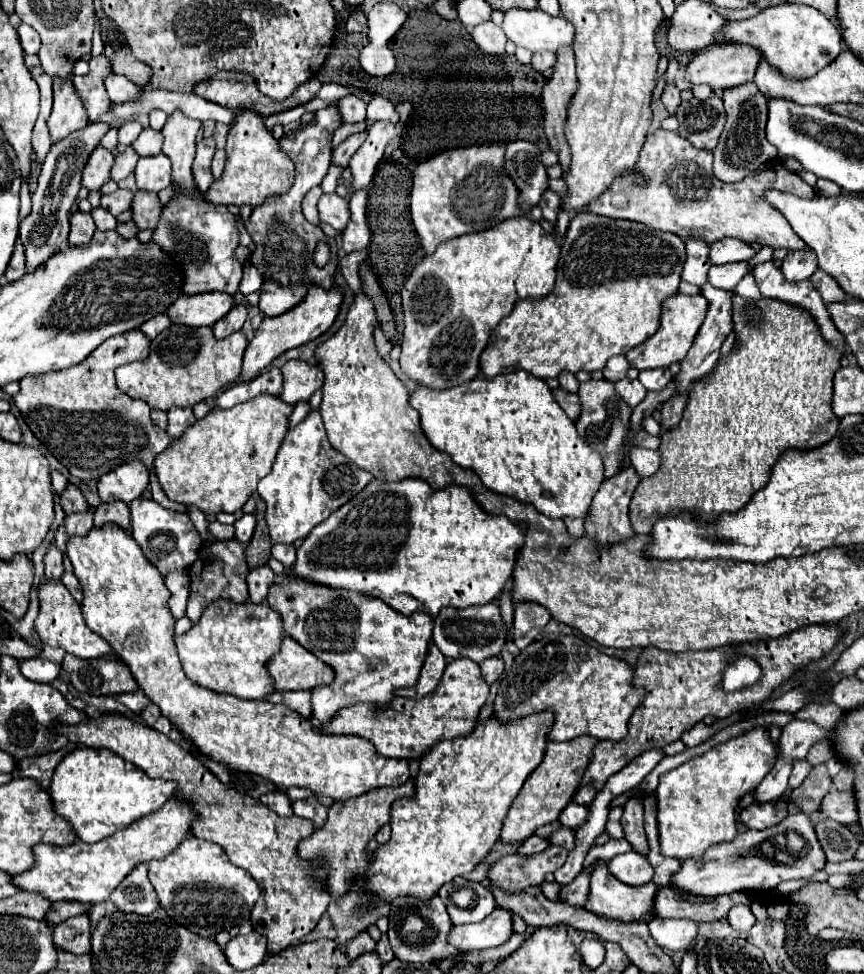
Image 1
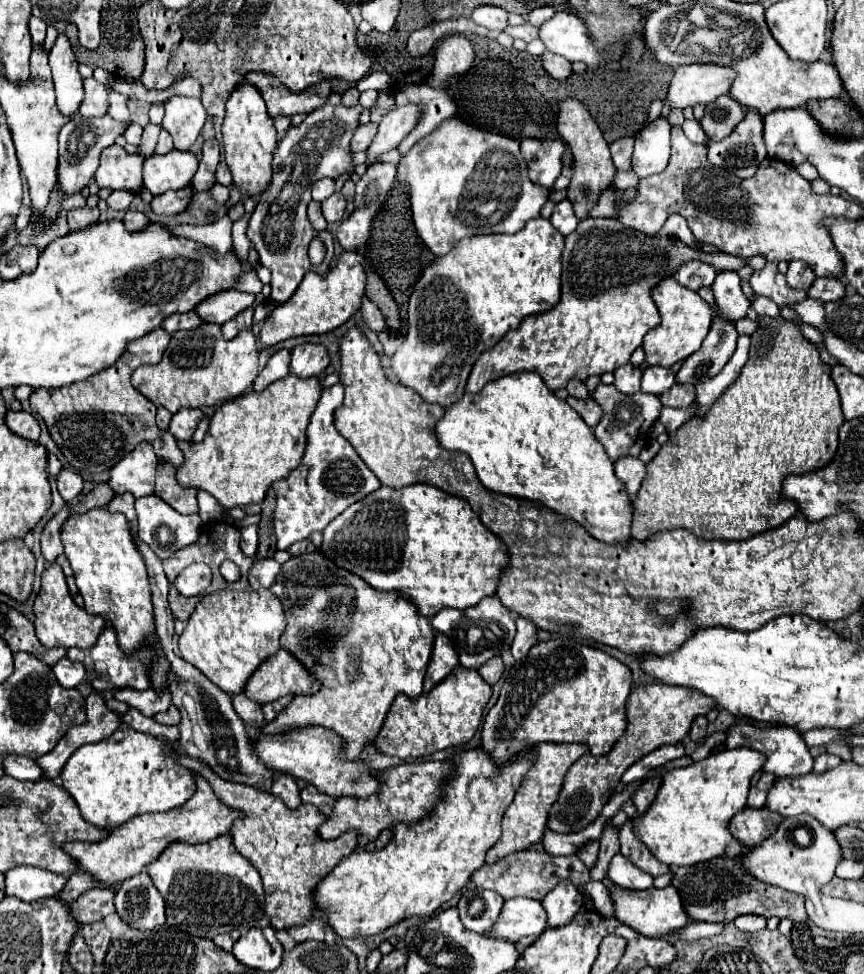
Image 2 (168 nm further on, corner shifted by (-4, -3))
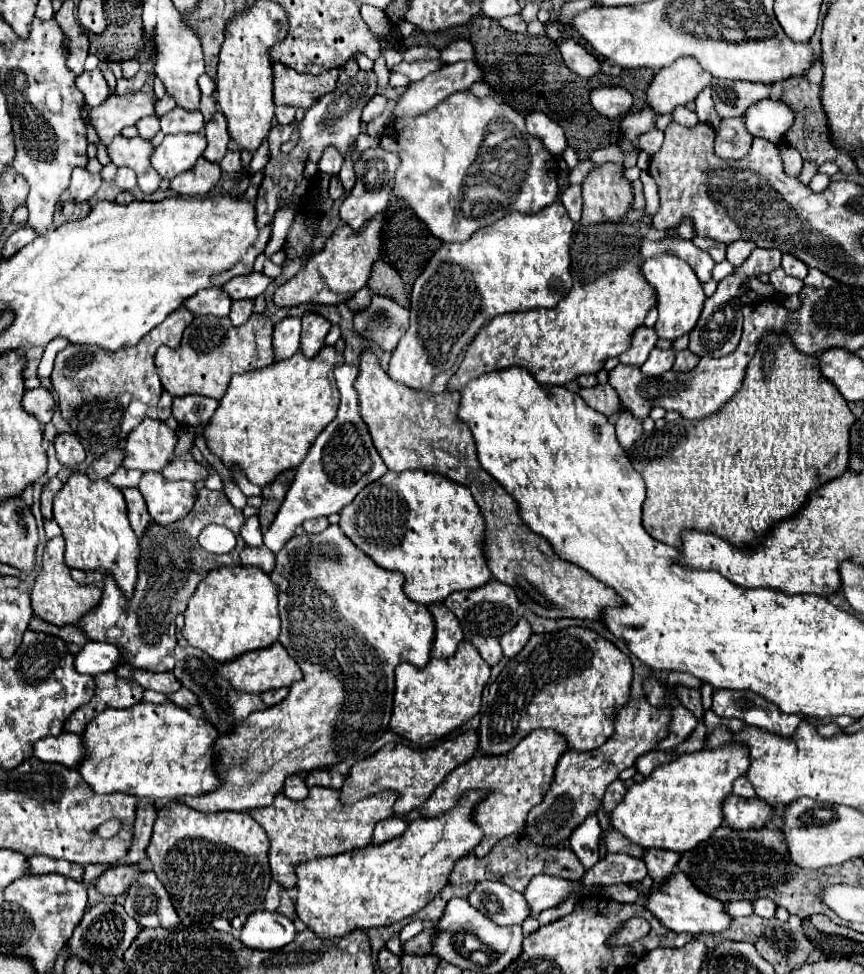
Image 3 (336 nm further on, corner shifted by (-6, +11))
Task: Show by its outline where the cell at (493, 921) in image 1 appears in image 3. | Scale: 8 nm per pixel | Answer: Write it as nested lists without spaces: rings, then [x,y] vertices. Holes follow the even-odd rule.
[[[537,875],[531,879],[527,889],[523,891],[523,897],[527,905],[531,905],[531,915],[537,915],[543,909],[555,907],[561,901],[565,901],[571,891],[575,891],[577,895],[583,895],[581,881],[567,881],[551,875]]]

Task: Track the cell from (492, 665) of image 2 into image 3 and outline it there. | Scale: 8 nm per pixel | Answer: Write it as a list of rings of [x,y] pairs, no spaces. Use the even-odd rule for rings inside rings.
[[[473,637],[473,645],[477,647],[477,651],[481,653],[481,657],[487,661],[487,665],[497,665],[503,659],[503,651],[499,645],[499,639],[495,637]]]

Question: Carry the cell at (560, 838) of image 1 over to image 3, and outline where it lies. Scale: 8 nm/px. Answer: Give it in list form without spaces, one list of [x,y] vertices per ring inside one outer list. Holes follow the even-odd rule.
[[[609,829],[603,835],[603,845],[605,845],[607,853],[627,853],[627,855],[633,855],[633,857],[643,855],[643,847],[627,841],[627,837],[619,837],[619,833],[615,833],[615,829]]]

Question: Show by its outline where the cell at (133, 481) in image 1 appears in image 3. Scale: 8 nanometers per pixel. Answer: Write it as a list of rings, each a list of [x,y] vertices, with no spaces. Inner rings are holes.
[[[145,417],[127,437],[125,445],[125,469],[137,469],[141,473],[161,471],[173,457],[177,445],[177,433],[163,421]]]

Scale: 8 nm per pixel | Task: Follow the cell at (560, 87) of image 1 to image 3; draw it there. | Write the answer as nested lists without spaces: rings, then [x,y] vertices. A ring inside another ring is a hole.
[[[601,163],[583,181],[581,225],[623,219],[633,201],[631,181],[623,175],[621,163]]]

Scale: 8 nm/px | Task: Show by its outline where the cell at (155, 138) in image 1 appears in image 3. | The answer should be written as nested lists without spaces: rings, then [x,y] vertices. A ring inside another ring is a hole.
[[[175,107],[171,113],[161,117],[161,131],[165,135],[169,133],[197,133],[203,127],[203,115],[197,113],[187,113],[185,109]]]

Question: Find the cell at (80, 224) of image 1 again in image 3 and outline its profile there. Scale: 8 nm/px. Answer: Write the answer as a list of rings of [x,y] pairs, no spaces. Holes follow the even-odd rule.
[[[75,169],[73,175],[71,175],[71,197],[77,201],[77,203],[83,203],[83,201],[89,201],[97,189],[101,187],[101,177],[99,173],[87,173],[87,169]]]

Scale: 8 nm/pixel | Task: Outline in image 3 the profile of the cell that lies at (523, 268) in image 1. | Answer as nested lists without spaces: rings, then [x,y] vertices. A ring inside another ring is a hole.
[[[555,201],[547,207],[543,207],[539,213],[535,215],[523,215],[523,213],[507,213],[503,219],[499,219],[497,223],[489,225],[489,227],[483,227],[483,229],[477,229],[471,239],[463,241],[463,243],[445,243],[441,245],[435,255],[429,259],[427,267],[423,269],[423,273],[417,277],[415,285],[413,285],[413,291],[411,291],[411,321],[409,321],[409,327],[405,331],[405,335],[399,339],[395,351],[393,351],[393,357],[389,361],[389,377],[411,387],[411,389],[419,389],[419,391],[437,391],[435,387],[443,387],[447,385],[447,379],[455,373],[455,367],[457,367],[457,361],[459,357],[463,355],[465,347],[473,341],[473,337],[479,333],[479,329],[483,325],[487,325],[493,317],[497,315],[503,315],[503,313],[511,313],[511,311],[527,311],[527,309],[537,309],[537,307],[555,307],[563,297],[567,297],[569,289],[571,289],[571,275],[569,275],[569,241],[571,241],[571,235],[573,235],[573,221],[569,219],[565,207]]]

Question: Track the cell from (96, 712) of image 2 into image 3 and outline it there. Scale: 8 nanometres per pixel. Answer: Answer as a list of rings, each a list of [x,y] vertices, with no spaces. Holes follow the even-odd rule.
[[[113,671],[109,673],[99,673],[93,677],[95,679],[95,695],[93,699],[75,709],[75,713],[71,713],[71,717],[67,719],[65,731],[67,733],[77,733],[81,735],[85,725],[95,719],[103,709],[127,709],[135,703],[141,701],[143,697],[143,687],[135,685],[135,681],[129,679],[119,679]]]

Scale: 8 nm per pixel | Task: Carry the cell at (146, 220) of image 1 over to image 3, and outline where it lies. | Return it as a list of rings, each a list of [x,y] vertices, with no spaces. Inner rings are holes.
[[[203,157],[189,171],[171,179],[171,191],[183,197],[205,197],[221,179],[221,169],[217,163],[209,163]]]

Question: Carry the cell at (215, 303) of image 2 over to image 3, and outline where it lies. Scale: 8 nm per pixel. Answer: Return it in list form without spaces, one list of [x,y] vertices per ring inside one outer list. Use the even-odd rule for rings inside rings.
[[[251,273],[251,275],[243,275],[243,277],[235,277],[231,279],[227,285],[223,285],[223,291],[235,301],[235,299],[255,299],[257,295],[261,295],[267,285],[271,283],[271,279],[263,273]]]

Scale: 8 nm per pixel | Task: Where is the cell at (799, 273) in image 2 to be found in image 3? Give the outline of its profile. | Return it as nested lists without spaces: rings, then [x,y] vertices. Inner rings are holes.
[[[783,255],[781,267],[785,269],[787,275],[797,277],[797,279],[805,279],[805,275],[807,275],[807,267],[797,257],[791,257],[791,255]]]

